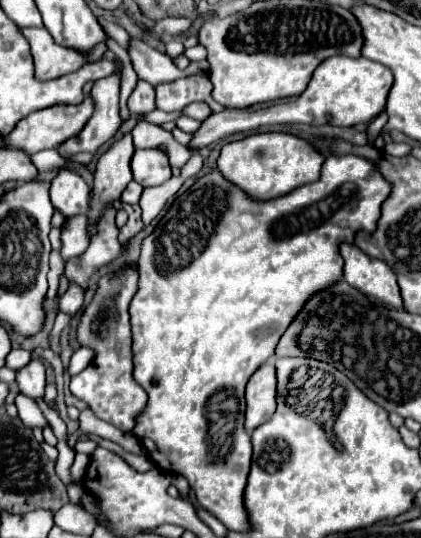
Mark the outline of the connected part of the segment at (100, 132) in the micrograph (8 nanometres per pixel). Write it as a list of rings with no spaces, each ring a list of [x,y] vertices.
[[[115,59],[117,71],[105,79],[97,79],[91,89],[91,99],[95,105],[95,111],[91,119],[85,123],[85,127],[57,149],[63,159],[69,159],[77,153],[97,153],[97,149],[107,143],[117,129],[121,127],[121,115],[119,115],[119,87],[121,87],[121,71],[123,63]]]

